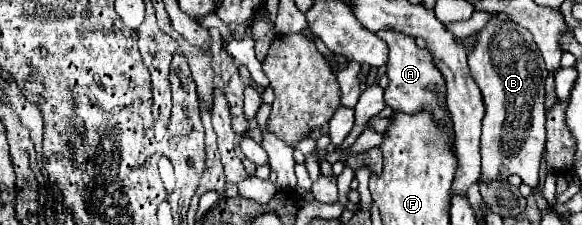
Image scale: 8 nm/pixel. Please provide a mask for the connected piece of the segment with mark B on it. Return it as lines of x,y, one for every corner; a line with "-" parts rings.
492,20
478,34
478,44
468,56
470,74
476,80
486,114
482,120
482,176
480,184
506,180
512,174
530,178
530,186
538,184
538,168
546,144
546,116
544,116
544,84
548,70
542,54
526,28
512,24
512,20

